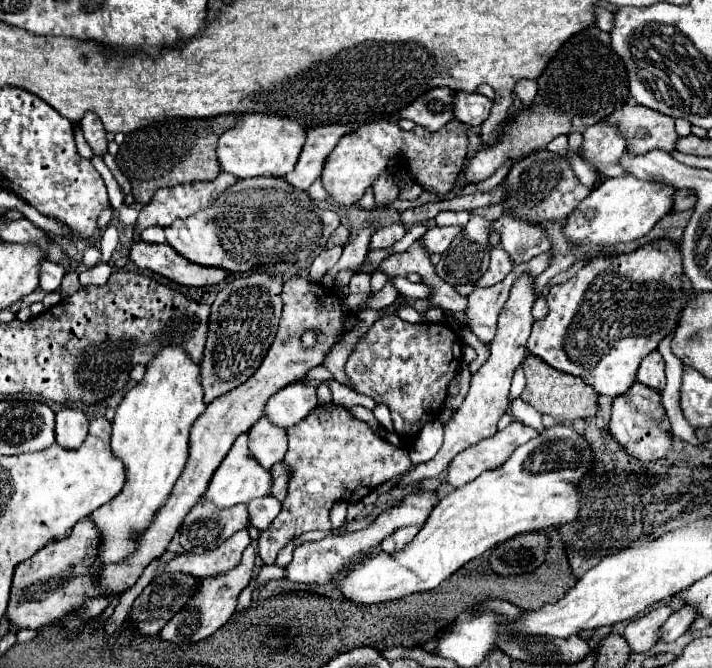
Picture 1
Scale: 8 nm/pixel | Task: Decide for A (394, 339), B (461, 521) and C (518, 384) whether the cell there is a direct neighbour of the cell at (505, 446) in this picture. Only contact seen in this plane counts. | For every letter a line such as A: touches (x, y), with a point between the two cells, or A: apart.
A: apart
B: touches (498, 466)
C: apart

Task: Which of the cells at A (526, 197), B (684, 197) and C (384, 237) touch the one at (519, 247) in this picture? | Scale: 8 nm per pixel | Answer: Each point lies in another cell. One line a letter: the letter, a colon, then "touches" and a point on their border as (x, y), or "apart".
A: touches (524, 220)
B: apart
C: apart

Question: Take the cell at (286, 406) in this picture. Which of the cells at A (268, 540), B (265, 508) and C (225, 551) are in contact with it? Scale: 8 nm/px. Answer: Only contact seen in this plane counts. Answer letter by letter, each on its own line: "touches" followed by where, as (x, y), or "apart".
A: touches (301, 419)
B: apart
C: apart

